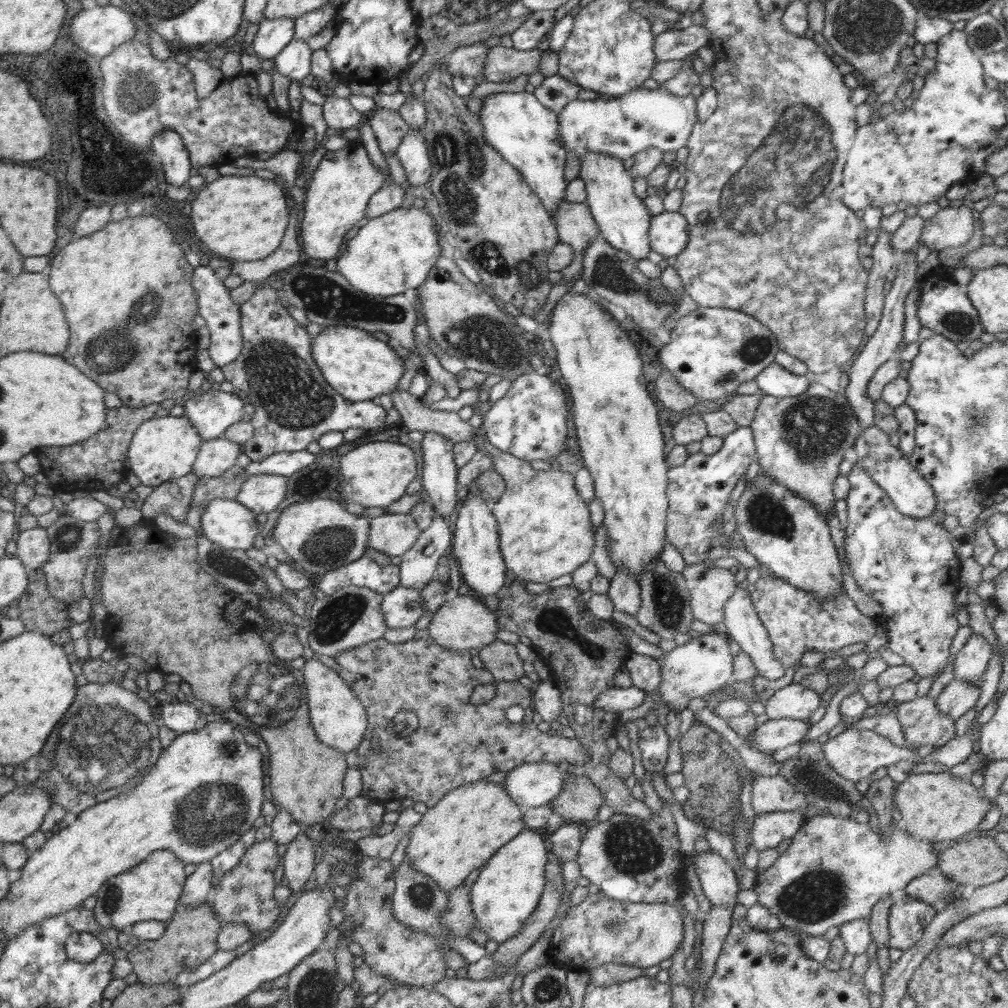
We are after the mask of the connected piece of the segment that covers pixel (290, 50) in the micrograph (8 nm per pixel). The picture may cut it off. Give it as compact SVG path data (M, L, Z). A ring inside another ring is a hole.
M292 39L272 60L275 69L292 81L304 80L311 73L311 54L306 40Z

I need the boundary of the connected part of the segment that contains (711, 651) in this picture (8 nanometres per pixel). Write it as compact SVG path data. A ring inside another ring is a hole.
M721 629L692 638L683 646L666 652L659 662L662 665L662 686L658 693L662 695L662 703L675 713L679 713L692 699L706 698L734 680L730 638Z

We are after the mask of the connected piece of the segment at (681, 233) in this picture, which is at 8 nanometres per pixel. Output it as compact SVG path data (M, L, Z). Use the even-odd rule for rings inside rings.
M662 212L649 224L650 248L664 258L678 256L689 239L688 222L678 212Z

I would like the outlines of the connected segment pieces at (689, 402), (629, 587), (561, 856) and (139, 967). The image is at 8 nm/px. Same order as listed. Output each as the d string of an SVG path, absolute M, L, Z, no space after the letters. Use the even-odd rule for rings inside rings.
M665 368L662 369L656 382L654 382L654 388L656 398L666 408L674 410L674 412L682 412L682 410L688 410L688 408L701 403L689 390L682 388L678 381L671 376L671 372L667 372Z
M617 568L617 573L611 578L607 595L614 603L616 611L635 616L641 605L641 586L636 576L629 574L623 568Z
M568 821L565 825L562 825L551 834L551 859L555 860L559 864L562 862L574 862L577 858L583 837L582 832L578 827L580 823L580 821Z
M208 902L198 906L179 903L160 938L140 941L137 946L129 948L127 959L132 963L137 982L148 985L173 982L180 972L202 964L218 950L216 939L221 926L222 923Z

